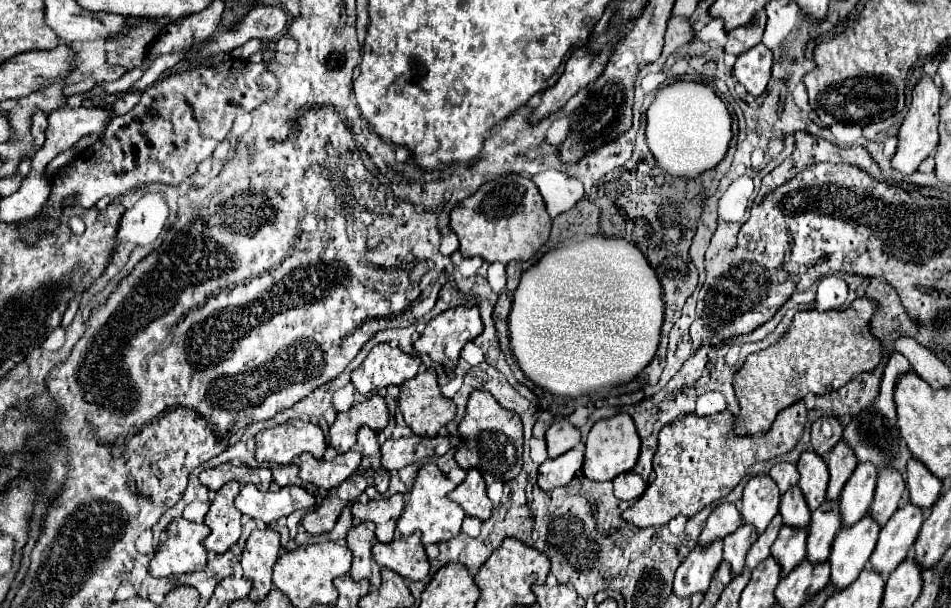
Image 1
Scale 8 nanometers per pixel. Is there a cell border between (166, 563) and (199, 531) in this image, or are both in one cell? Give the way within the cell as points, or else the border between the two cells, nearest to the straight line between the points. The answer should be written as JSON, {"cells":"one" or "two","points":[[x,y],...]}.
{"cells":"one","points":[[180,546]]}

